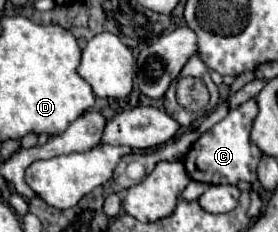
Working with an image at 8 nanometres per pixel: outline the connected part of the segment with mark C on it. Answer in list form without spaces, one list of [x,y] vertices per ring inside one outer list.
[[[250,99],[244,105],[232,109],[220,123],[216,123],[196,143],[192,143],[184,159],[188,175],[194,181],[208,185],[236,185],[240,181],[256,183],[258,181],[256,170],[262,157],[262,152],[250,141],[250,131],[256,113],[258,105],[254,99]]]

